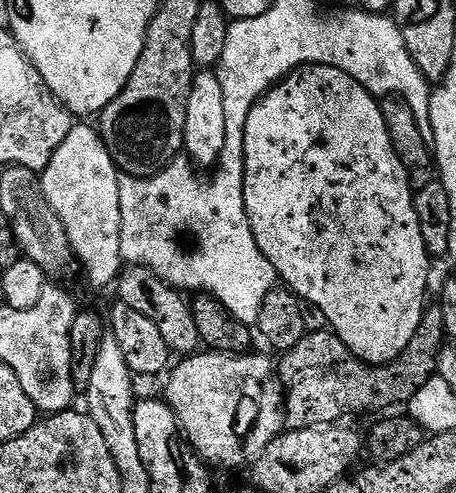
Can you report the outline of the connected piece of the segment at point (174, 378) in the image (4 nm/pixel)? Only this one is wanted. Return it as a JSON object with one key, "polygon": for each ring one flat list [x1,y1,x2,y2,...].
{"polygon":[[200,351,195,355,185,356,181,361,184,362,176,370,173,368,167,374,166,400,174,411,180,432,184,434,192,450,200,454,201,461,212,467,225,465,228,469,236,469,239,465,255,465,258,459,262,459,266,447,270,447,274,438,279,437,286,429,282,390,278,384,274,361,268,357,259,357,256,351,243,355]]}

